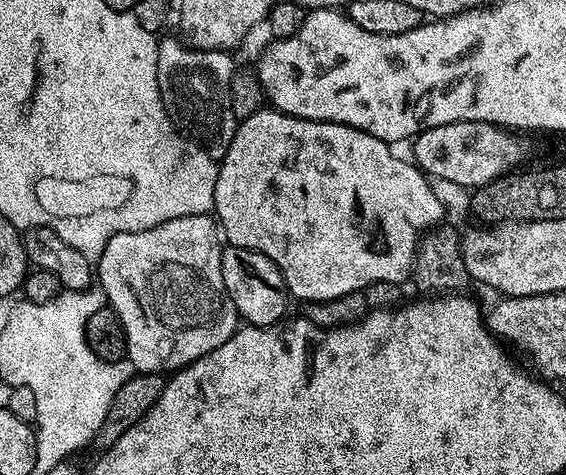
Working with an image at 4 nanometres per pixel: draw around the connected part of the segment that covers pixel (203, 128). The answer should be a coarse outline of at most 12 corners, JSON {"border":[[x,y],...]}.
{"border":[[157,41],[168,117],[217,160],[238,120],[226,50]]}

